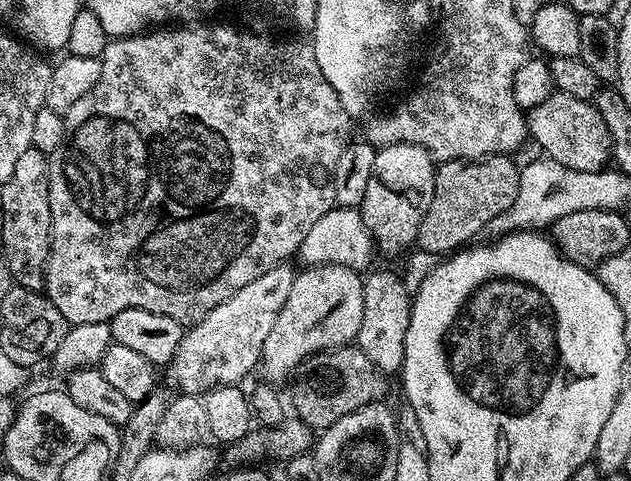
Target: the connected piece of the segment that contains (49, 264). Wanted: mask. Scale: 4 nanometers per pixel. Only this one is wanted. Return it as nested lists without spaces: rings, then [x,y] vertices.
[[[197,22],[192,26],[165,26],[160,30],[146,30],[135,36],[119,36],[110,39],[109,45],[99,57],[101,62],[99,82],[95,82],[93,89],[87,94],[83,94],[83,98],[79,98],[79,102],[75,102],[75,106],[71,106],[63,114],[65,137],[54,152],[48,153],[49,201],[51,202],[53,237],[49,243],[49,257],[45,263],[43,292],[53,303],[55,310],[59,310],[59,314],[63,314],[66,325],[86,324],[87,322],[108,324],[115,318],[115,314],[132,308],[151,310],[151,314],[167,314],[167,318],[175,318],[182,326],[198,324],[208,312],[215,310],[215,306],[227,302],[227,298],[231,298],[239,290],[243,290],[243,286],[247,286],[247,282],[255,282],[255,278],[267,274],[267,270],[271,270],[276,264],[284,264],[290,258],[296,257],[300,253],[303,238],[307,238],[308,232],[311,231],[311,226],[315,226],[315,222],[319,222],[319,218],[323,218],[323,214],[327,214],[327,210],[331,210],[337,204],[333,175],[335,165],[339,162],[339,154],[343,154],[343,150],[351,143],[351,135],[349,136],[351,117],[347,114],[347,110],[343,110],[343,102],[339,102],[339,94],[335,94],[335,90],[331,90],[331,82],[327,82],[327,78],[323,78],[323,70],[319,70],[319,62],[315,62],[315,50],[312,43],[308,39],[272,40],[269,36],[256,36],[253,32],[240,32],[239,29],[232,28],[229,24],[209,23],[213,22]]]

